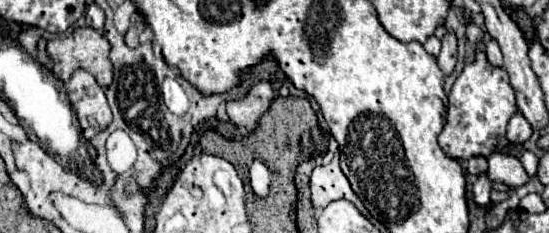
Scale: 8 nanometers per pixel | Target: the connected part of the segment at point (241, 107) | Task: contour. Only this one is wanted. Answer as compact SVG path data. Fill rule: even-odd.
M261 79L253 83L247 89L245 97L227 101L227 113L231 117L231 123L235 123L237 127L243 125L247 131L253 131L257 127L259 117L269 109L273 97L275 97L275 91L269 81Z

